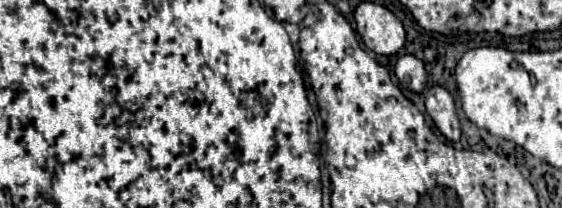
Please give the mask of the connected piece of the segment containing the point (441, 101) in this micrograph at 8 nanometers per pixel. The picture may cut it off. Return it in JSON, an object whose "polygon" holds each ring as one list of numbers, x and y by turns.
{"polygon":[[429,87,425,91,425,107,441,135,445,135,449,141,457,143,461,137,461,125,455,113,455,101,451,93,443,87]]}

